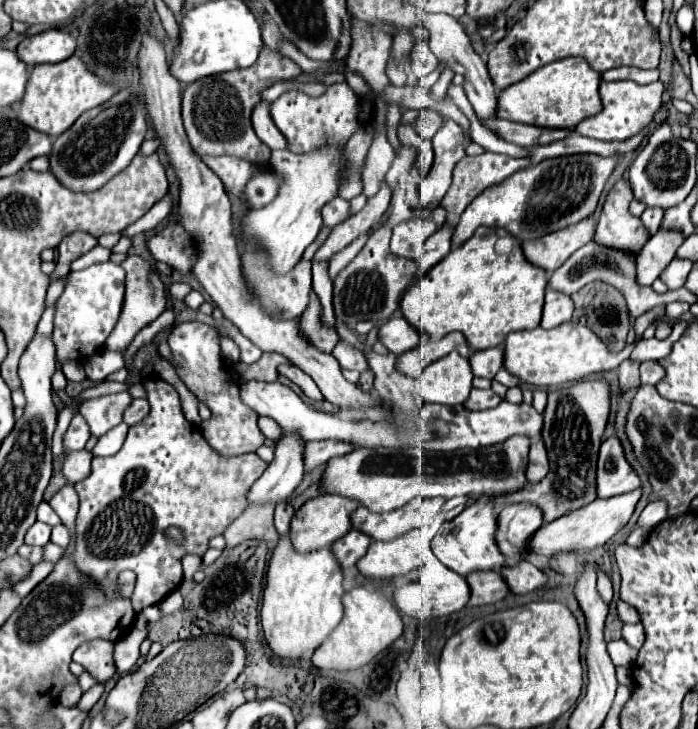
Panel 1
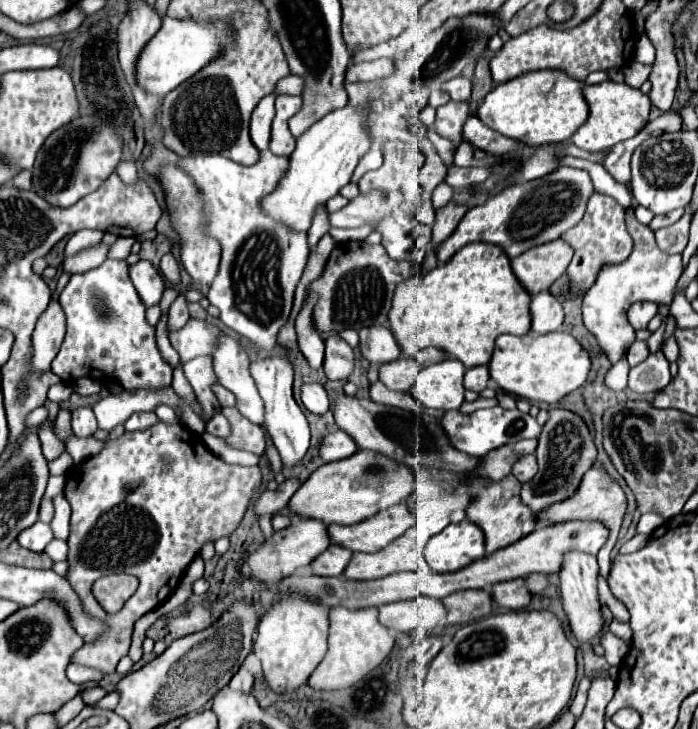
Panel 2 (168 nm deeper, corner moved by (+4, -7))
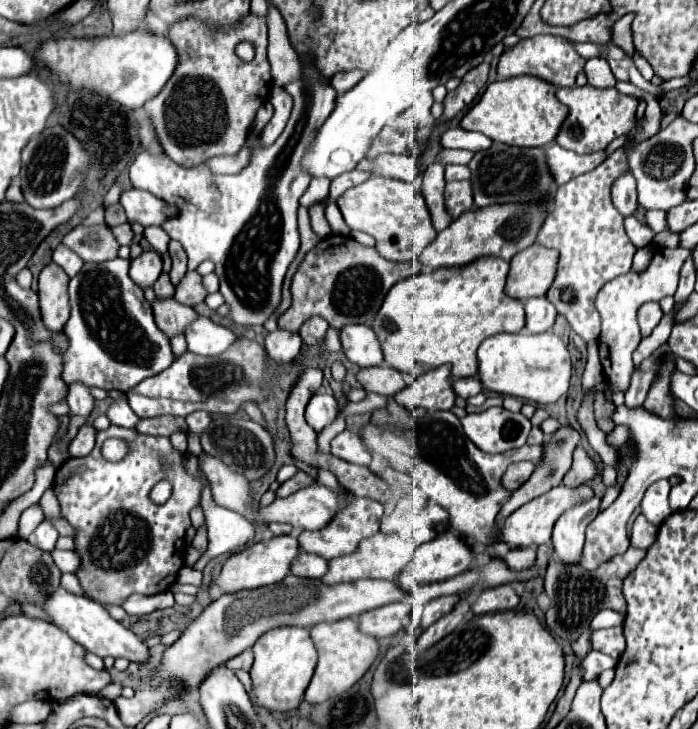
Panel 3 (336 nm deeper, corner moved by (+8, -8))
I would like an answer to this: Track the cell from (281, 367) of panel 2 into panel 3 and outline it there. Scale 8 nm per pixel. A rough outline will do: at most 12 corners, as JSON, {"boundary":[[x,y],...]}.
{"boundary":[[277,329],[267,335],[271,369],[291,363],[301,351],[299,333]]}

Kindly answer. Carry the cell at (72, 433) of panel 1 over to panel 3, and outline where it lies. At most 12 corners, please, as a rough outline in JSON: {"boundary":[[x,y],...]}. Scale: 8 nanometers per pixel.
{"boundary":[[73,383],[67,393],[71,415],[87,419],[95,399],[89,387]]}

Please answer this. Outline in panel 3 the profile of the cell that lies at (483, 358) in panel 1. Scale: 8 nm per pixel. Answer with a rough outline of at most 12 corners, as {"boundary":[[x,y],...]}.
{"boundary":[[477,377],[453,379],[459,397],[477,395],[483,387]]}

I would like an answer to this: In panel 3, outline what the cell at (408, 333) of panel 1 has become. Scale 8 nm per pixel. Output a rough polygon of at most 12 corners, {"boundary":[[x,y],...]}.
{"boundary":[[369,325],[343,327],[347,359],[359,367],[383,363],[383,349]]}

